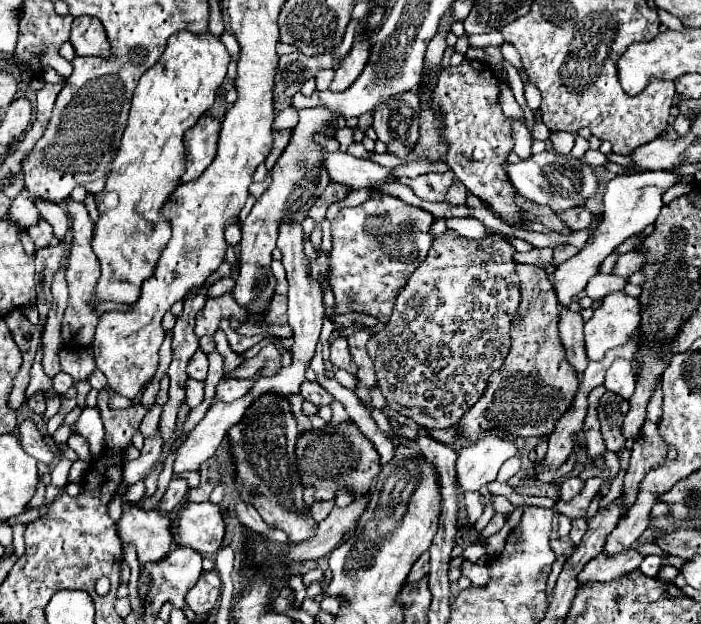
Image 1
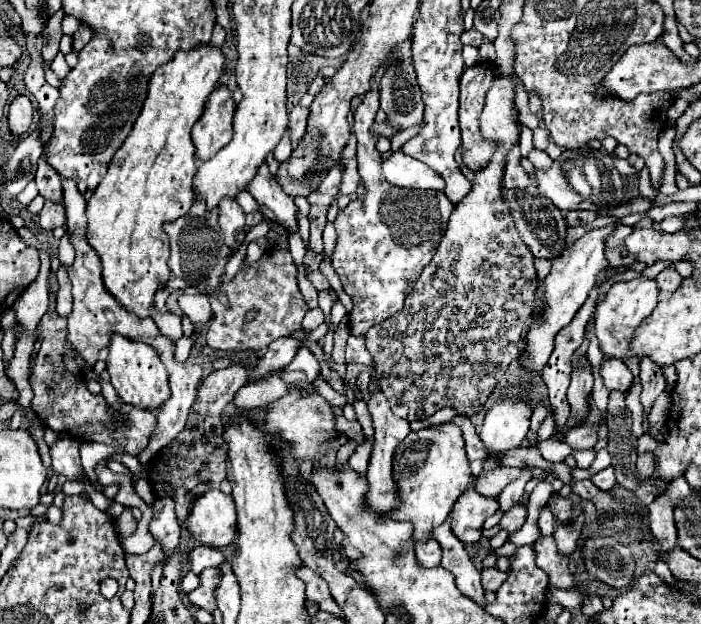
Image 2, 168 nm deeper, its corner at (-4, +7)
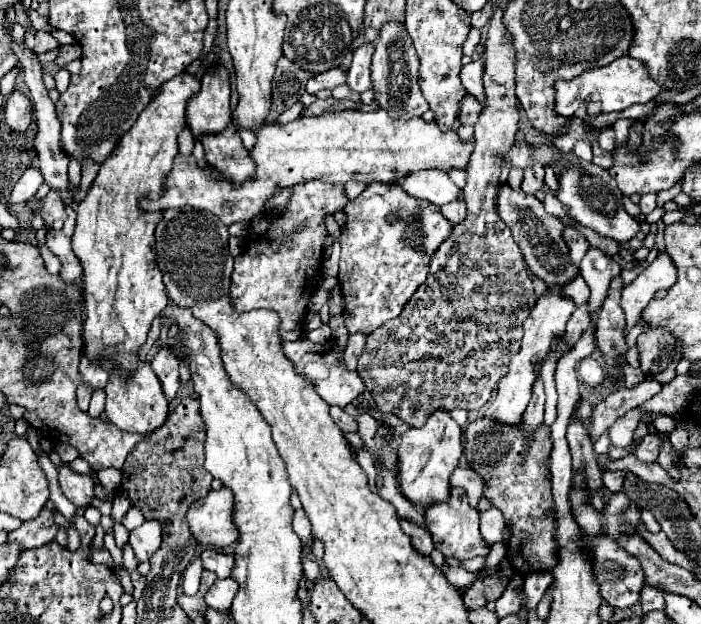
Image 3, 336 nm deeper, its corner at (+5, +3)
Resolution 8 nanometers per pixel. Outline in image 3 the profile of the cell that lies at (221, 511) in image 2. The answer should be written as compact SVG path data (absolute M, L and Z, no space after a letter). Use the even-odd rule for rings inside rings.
M228 488L210 490L190 506L186 518L190 532L206 548L220 550L238 538L238 530L232 522L232 492Z

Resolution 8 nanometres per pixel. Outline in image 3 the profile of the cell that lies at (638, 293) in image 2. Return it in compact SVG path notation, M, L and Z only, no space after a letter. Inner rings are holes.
M668 254L658 256L648 268L644 268L634 282L622 288L622 300L620 306L626 314L626 326L624 334L636 326L636 322L642 316L642 310L648 306L648 302L654 298L654 294L660 288L670 288L676 282L676 268Z

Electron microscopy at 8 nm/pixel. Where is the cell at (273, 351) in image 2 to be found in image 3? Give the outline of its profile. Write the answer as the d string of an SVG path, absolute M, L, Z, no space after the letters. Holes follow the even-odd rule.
M296 340L296 342L282 342L282 350L284 350L284 356L294 364L294 370L308 378L316 392L328 402L328 404L336 404L340 408L348 406L352 400L356 400L364 390L364 382L360 378L358 372L350 372L344 362L342 362L342 352L340 348L332 342L328 344L314 344L310 340Z

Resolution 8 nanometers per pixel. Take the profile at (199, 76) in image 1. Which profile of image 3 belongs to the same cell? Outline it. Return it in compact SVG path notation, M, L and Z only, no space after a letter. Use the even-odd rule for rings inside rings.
M182 72L174 78L170 78L170 82L164 82L162 84L162 90L158 90L158 94L154 94L154 98L150 98L150 106L146 106L146 110L142 110L142 118L138 118L138 122L128 130L128 134L124 134L120 138L120 144L114 148L114 154L110 154L110 158L106 158L106 162L100 164L100 170L98 170L98 176L96 180L92 182L92 188L90 192L86 194L86 198L82 202L78 202L76 206L76 214L78 214L78 224L76 224L76 232L72 236L72 248L74 248L74 254L78 256L78 260L82 262L84 266L84 278L82 278L82 288L84 288L84 308L86 308L86 320L84 320L84 328L82 328L82 338L84 338L84 346L88 350L88 354L98 354L98 356L106 356L106 358L112 358L114 364L118 364L122 370L126 372L132 372L136 368L136 362L138 362L138 348L146 342L146 334L152 326L152 320L168 306L170 298L166 294L166 288L164 288L164 282L162 282L162 272L158 270L158 264L154 264L156 260L156 252L154 252L154 228L156 224L162 220L162 212L146 212L140 208L140 202L144 198L148 200L158 200L166 188L164 188L164 180L168 178L170 170L172 170L172 164L174 164L174 158L178 156L178 134L184 130L186 122L184 122L184 110L186 110L186 104L188 100L198 94L198 88L200 88L200 80L194 76L194 74L188 74L188 72Z

